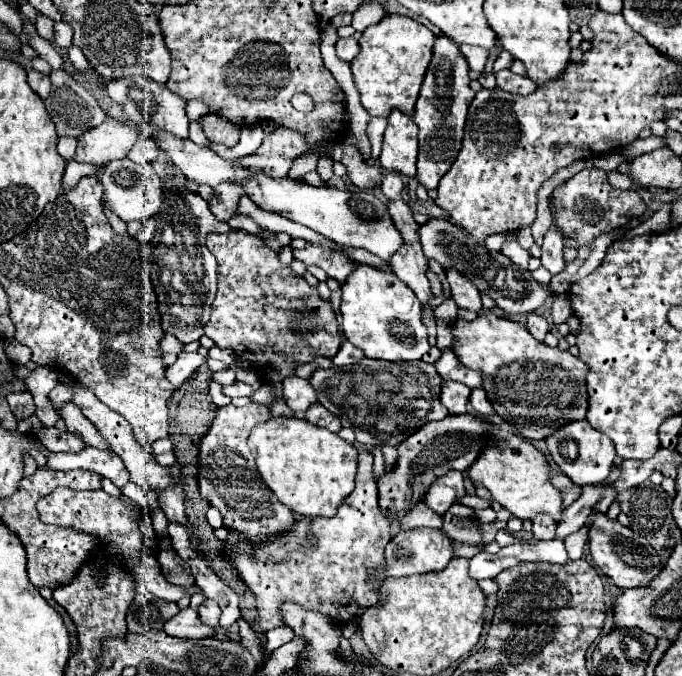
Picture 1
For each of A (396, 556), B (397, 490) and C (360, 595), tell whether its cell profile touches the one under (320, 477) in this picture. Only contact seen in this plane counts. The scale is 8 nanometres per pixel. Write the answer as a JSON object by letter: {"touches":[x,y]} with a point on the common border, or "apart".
{"A":"apart","B":"apart","C":{"touches":[343,500]}}

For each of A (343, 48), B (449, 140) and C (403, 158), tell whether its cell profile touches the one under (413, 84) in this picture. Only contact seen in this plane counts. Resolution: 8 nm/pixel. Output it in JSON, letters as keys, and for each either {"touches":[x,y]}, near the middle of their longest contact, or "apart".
{"A":{"touches":[357,52]},"B":{"touches":[424,75]},"C":{"touches":[399,111]}}

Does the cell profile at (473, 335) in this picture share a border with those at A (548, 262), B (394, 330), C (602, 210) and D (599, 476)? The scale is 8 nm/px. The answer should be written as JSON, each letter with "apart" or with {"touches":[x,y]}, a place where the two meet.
{"A":"apart","B":"apart","C":"apart","D":{"touches":[564,425]}}

